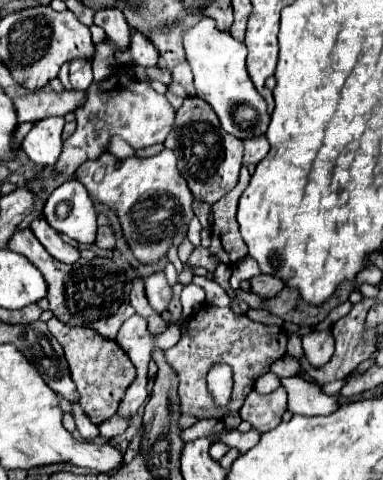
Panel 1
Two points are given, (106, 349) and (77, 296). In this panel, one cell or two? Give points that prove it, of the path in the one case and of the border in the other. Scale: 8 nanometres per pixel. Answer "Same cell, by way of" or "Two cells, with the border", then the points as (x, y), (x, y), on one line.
Two cells, with the border (54, 317), (68, 325), (95, 329), (100, 335), (106, 336), (106, 339), (116, 340)

